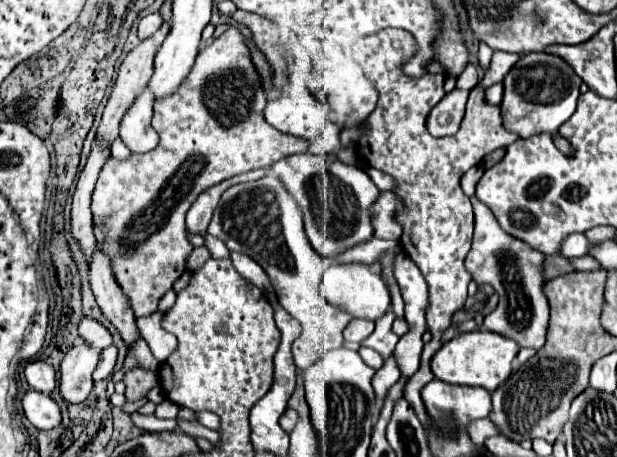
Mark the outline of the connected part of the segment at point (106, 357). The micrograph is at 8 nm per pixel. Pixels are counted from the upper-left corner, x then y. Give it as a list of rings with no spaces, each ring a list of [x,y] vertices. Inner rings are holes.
[[[112,344],[108,346],[106,350],[102,350],[100,354],[100,362],[98,362],[98,368],[94,370],[94,380],[106,380],[112,376],[112,370],[114,370],[114,364],[116,364],[116,356],[118,356],[118,348]]]

